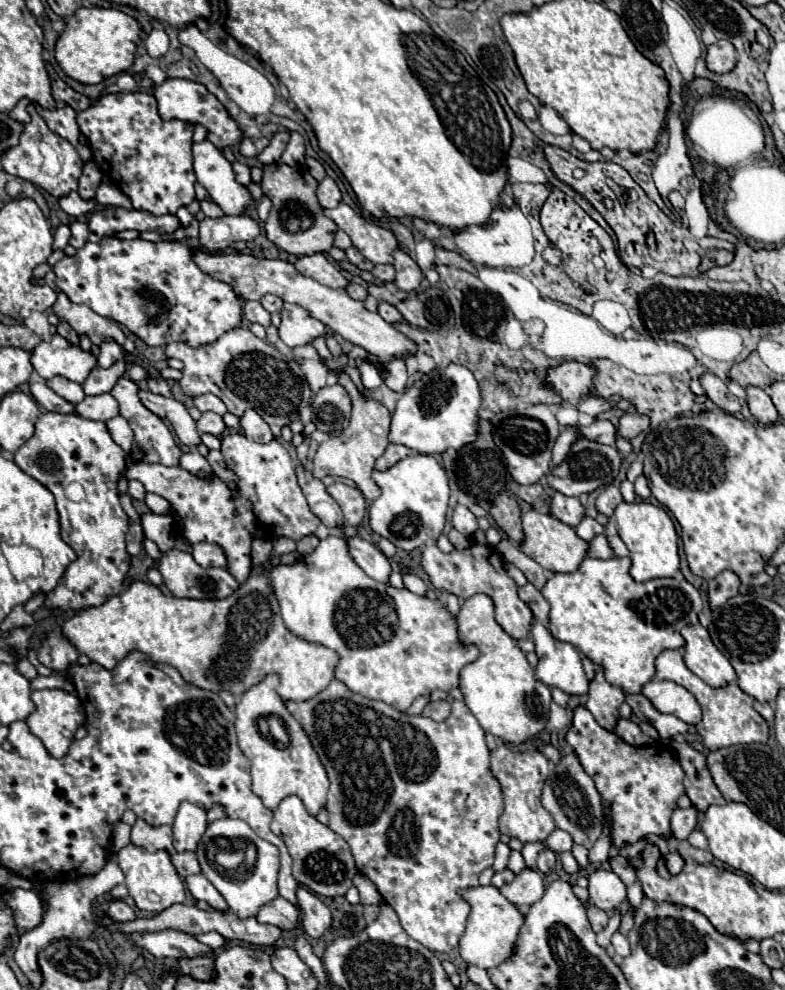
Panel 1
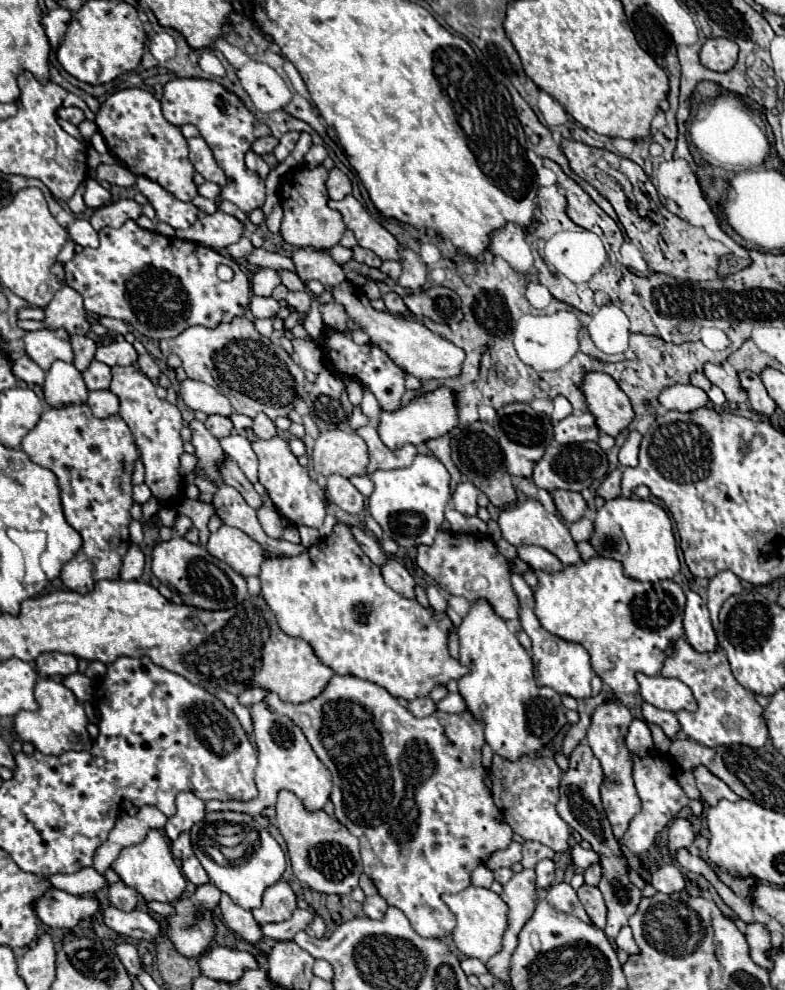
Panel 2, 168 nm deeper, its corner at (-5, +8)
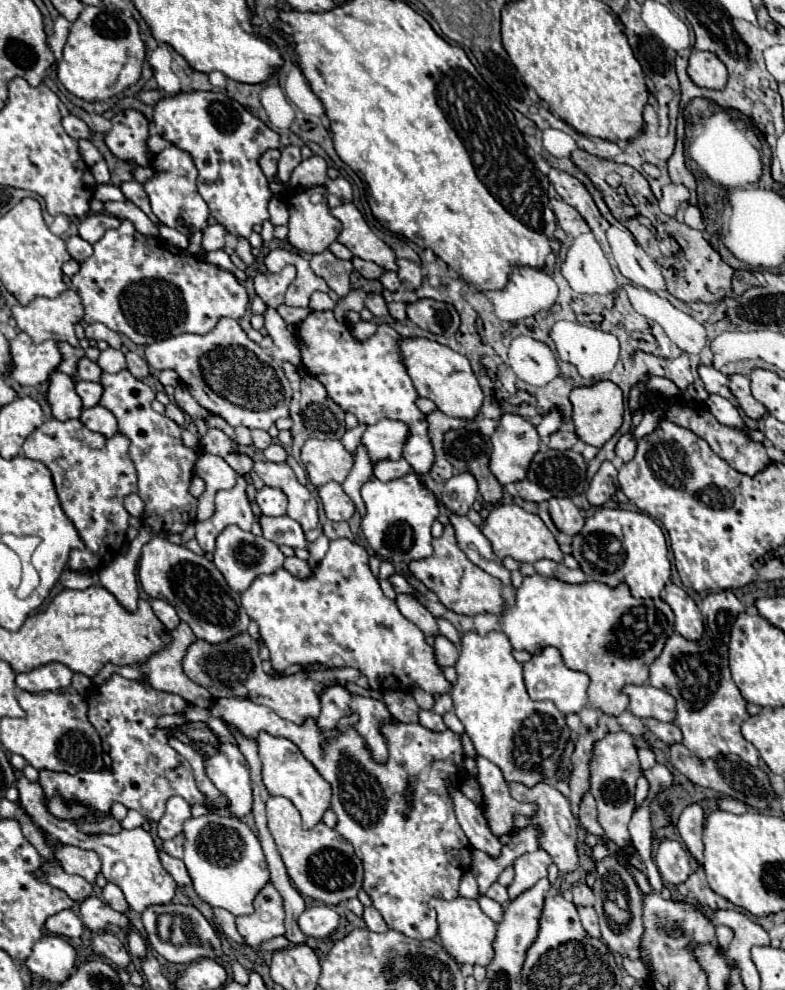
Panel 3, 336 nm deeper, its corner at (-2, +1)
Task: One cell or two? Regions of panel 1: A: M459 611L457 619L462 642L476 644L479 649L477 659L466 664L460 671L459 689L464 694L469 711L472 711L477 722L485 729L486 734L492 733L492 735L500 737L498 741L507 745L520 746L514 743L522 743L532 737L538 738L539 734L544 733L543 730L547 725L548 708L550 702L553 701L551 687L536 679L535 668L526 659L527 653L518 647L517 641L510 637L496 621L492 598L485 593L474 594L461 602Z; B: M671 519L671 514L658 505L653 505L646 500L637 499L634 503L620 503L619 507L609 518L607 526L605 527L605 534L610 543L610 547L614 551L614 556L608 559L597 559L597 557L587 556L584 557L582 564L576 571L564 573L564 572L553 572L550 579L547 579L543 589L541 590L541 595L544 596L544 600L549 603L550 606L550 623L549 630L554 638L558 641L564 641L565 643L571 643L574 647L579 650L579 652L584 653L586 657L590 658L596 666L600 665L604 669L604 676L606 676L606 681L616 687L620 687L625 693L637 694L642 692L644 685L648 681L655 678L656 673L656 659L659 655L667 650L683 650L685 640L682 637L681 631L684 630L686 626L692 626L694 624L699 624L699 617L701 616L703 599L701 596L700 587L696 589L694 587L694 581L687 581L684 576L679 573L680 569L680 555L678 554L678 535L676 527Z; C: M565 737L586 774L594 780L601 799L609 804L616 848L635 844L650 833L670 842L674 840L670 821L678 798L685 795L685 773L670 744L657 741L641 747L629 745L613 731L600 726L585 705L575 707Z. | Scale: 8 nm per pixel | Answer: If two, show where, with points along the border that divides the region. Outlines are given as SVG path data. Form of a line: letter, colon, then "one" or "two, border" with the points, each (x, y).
A: one
B: two, border (614, 556), (626, 556), (631, 561), (628, 571), (637, 581), (678, 574)
C: one

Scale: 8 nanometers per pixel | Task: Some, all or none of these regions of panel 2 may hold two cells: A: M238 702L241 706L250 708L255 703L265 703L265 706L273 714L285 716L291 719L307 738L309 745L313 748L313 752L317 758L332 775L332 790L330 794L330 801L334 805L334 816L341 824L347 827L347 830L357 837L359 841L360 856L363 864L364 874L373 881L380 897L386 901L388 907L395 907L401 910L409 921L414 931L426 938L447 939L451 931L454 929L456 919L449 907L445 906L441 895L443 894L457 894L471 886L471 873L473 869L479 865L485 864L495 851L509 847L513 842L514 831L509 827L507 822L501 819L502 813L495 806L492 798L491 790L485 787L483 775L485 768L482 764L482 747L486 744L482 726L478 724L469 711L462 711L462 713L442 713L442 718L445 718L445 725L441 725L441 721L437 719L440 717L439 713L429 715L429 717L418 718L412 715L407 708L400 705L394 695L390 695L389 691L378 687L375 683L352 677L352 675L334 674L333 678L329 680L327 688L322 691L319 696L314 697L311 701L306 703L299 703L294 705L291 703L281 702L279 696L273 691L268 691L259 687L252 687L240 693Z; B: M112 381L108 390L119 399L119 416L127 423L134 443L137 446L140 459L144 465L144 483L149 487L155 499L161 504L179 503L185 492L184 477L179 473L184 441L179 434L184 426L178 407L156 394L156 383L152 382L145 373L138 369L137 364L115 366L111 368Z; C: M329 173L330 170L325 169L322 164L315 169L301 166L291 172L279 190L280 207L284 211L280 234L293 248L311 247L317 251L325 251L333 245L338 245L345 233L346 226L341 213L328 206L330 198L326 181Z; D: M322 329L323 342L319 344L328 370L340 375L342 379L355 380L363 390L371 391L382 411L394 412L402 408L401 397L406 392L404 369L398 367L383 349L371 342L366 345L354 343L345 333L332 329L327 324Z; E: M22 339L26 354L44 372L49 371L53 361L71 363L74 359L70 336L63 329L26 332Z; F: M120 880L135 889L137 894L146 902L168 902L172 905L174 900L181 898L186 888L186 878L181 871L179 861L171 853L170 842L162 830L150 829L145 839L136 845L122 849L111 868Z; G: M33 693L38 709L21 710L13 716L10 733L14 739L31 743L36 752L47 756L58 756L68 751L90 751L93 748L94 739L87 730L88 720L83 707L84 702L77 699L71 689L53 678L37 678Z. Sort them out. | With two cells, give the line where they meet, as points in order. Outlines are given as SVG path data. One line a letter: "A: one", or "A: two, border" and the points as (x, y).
A: one
B: one
C: one
D: one
E: one
F: one
G: one

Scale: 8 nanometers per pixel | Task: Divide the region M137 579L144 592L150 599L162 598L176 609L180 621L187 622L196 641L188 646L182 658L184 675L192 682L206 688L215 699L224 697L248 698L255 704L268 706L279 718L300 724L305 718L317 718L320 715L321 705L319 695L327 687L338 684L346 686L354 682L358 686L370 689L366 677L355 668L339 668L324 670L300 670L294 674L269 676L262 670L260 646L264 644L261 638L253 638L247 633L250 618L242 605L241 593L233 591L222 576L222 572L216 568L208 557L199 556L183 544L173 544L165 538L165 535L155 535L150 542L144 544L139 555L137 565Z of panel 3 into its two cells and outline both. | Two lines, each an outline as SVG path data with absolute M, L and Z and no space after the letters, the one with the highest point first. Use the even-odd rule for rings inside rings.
M155 535L144 544L137 565L137 579L150 599L162 598L187 622L195 639L216 644L244 633L250 618L242 605L241 593L233 591L208 557L199 556L183 544L173 544L165 535Z
M245 631L224 642L212 644L197 639L188 646L182 658L184 675L192 682L206 688L215 699L224 697L248 698L255 704L268 706L279 718L300 724L305 718L317 718L321 705L319 695L327 687L338 684L346 686L354 682L358 686L370 689L366 677L355 668L339 668L324 670L300 670L294 674L269 676L262 670L260 646L261 638L253 638Z

